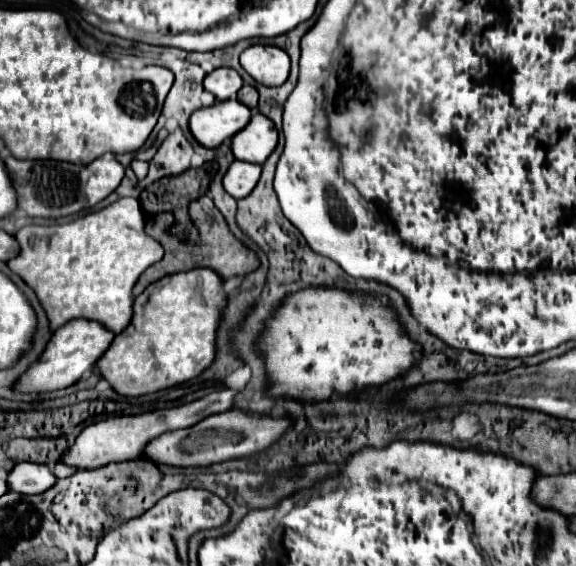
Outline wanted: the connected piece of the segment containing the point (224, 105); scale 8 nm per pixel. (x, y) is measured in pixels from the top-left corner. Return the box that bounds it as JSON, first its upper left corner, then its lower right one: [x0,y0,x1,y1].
[189,99,251,147]

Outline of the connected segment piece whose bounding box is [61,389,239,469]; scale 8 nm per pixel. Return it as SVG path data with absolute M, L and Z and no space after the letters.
M221 389L221 391L213 391L213 393L205 395L203 399L187 403L187 405L179 405L179 407L171 407L171 409L155 409L155 411L147 411L147 413L139 413L139 415L123 415L123 417L111 417L111 419L97 421L97 423L85 427L81 431L75 445L67 449L67 453L61 457L61 461L67 463L67 465L75 465L79 469L91 469L91 467L101 467L101 465L111 463L111 461L125 461L125 459L143 457L147 443L151 443L159 435L163 435L167 431L177 431L177 429L191 427L191 425L199 423L201 419L205 419L213 413L221 413L221 411L231 409L233 399L235 399L237 393L239 393L237 389Z

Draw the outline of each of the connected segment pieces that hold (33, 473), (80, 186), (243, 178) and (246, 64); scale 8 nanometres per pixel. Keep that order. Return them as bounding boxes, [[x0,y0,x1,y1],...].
[[7,463,57,495],[3,155,123,219],[223,161,261,199],[241,45,289,85]]

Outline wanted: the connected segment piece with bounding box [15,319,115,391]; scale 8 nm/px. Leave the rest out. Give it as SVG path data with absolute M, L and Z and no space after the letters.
M73 319L53 333L53 339L41 355L41 359L29 367L29 371L17 381L15 387L21 391L55 391L69 387L77 383L85 373L93 371L95 363L111 347L113 339L115 333L103 323L89 319Z

